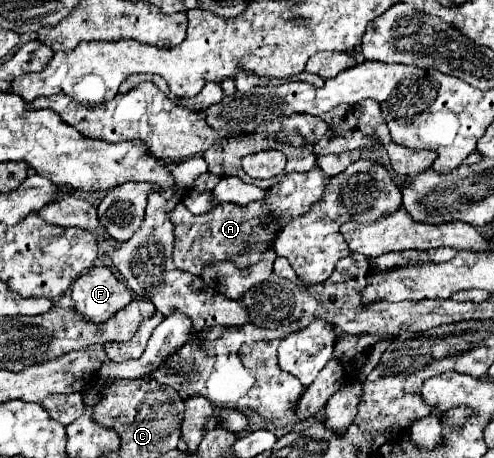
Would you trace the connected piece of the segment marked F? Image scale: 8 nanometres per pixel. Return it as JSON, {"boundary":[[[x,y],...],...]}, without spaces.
{"boundary":[[[95,266],[87,274],[79,276],[75,280],[75,284],[71,286],[71,298],[75,302],[75,310],[83,316],[83,320],[93,322],[93,324],[101,324],[101,322],[109,320],[113,314],[123,310],[123,306],[127,306],[133,300],[125,282],[115,278],[113,272],[105,266]]]}

